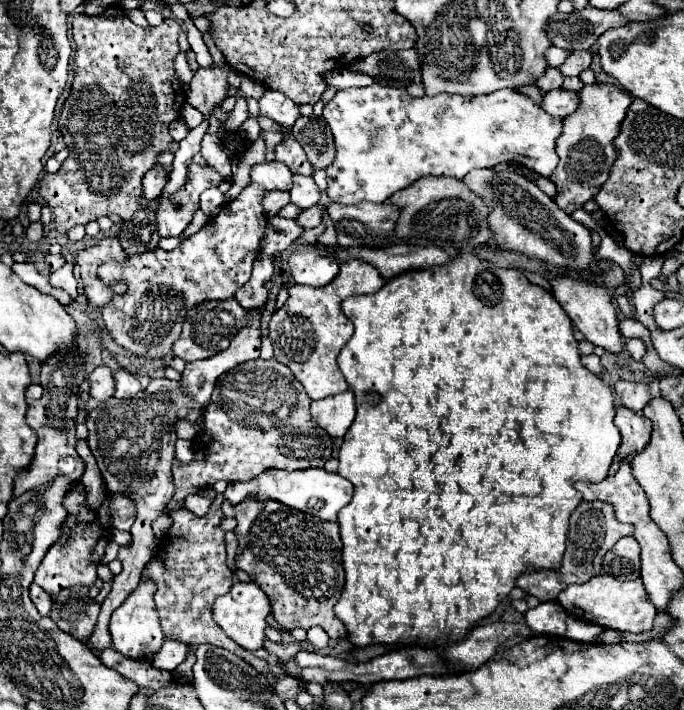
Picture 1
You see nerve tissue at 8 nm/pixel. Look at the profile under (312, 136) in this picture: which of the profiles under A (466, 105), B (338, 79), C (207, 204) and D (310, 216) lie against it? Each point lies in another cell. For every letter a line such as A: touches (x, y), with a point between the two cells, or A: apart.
A: touches (333, 139)
B: apart
C: apart
D: apart

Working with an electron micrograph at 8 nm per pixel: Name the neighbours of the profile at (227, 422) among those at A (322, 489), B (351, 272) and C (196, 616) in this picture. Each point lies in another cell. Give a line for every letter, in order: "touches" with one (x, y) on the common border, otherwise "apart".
A: touches (275, 468)
B: touches (294, 376)
C: touches (176, 510)

